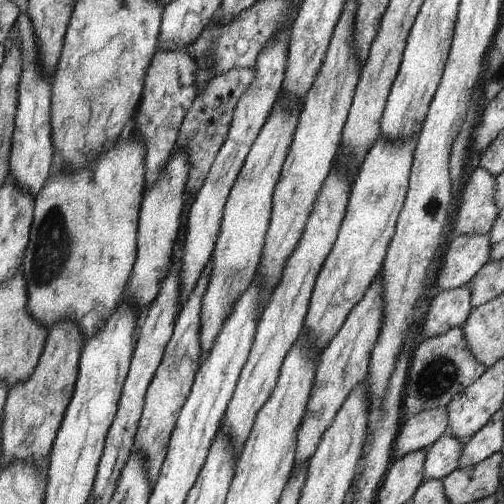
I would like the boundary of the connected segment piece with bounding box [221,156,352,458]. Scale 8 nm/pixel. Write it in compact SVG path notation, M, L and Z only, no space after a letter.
M336 156L333 170L323 182L294 254L286 261L279 285L273 290L269 302L259 316L247 361L221 420L221 430L229 438L238 458L259 410L268 402L272 391L277 387L283 360L292 345L301 337L313 286L325 258L337 239L349 203L351 186L352 181L347 178L347 167L344 167Z

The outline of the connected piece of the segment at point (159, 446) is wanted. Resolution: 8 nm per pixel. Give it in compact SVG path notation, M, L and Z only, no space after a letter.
M211 260L204 267L203 274L196 283L195 289L189 294L189 299L177 314L175 327L170 342L166 345L160 366L151 380L145 394L145 403L135 434L132 455L139 453L143 457L147 479L153 486L157 482L159 472L164 462L169 440L174 430L180 411L190 394L195 374L200 366L201 346L199 343L200 311L202 295L209 281Z

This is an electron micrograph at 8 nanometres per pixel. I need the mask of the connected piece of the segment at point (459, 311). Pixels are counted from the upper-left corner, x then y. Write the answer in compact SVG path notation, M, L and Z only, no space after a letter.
M468 286L449 291L434 291L419 332L435 337L446 334L453 328L461 328L472 309Z

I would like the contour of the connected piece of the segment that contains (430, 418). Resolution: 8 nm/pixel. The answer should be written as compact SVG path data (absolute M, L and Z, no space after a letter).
M445 407L423 410L410 419L404 419L397 430L393 446L393 460L421 449L427 449L447 432Z

